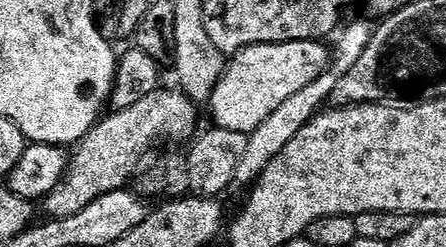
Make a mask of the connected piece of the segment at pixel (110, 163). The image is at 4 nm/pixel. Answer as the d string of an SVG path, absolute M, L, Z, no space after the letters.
M160 88L149 92L149 96L133 104L133 108L117 110L100 117L93 129L78 143L76 150L79 151L70 159L67 176L62 184L42 199L41 210L43 206L46 217L51 220L68 218L93 204L93 200L114 190L124 189L130 183L127 181L131 177L132 181L144 165L143 157L150 152L151 142L179 144L175 142L187 142L194 136L195 125L199 122L199 114L195 110L198 110L196 103L186 94L175 88Z

